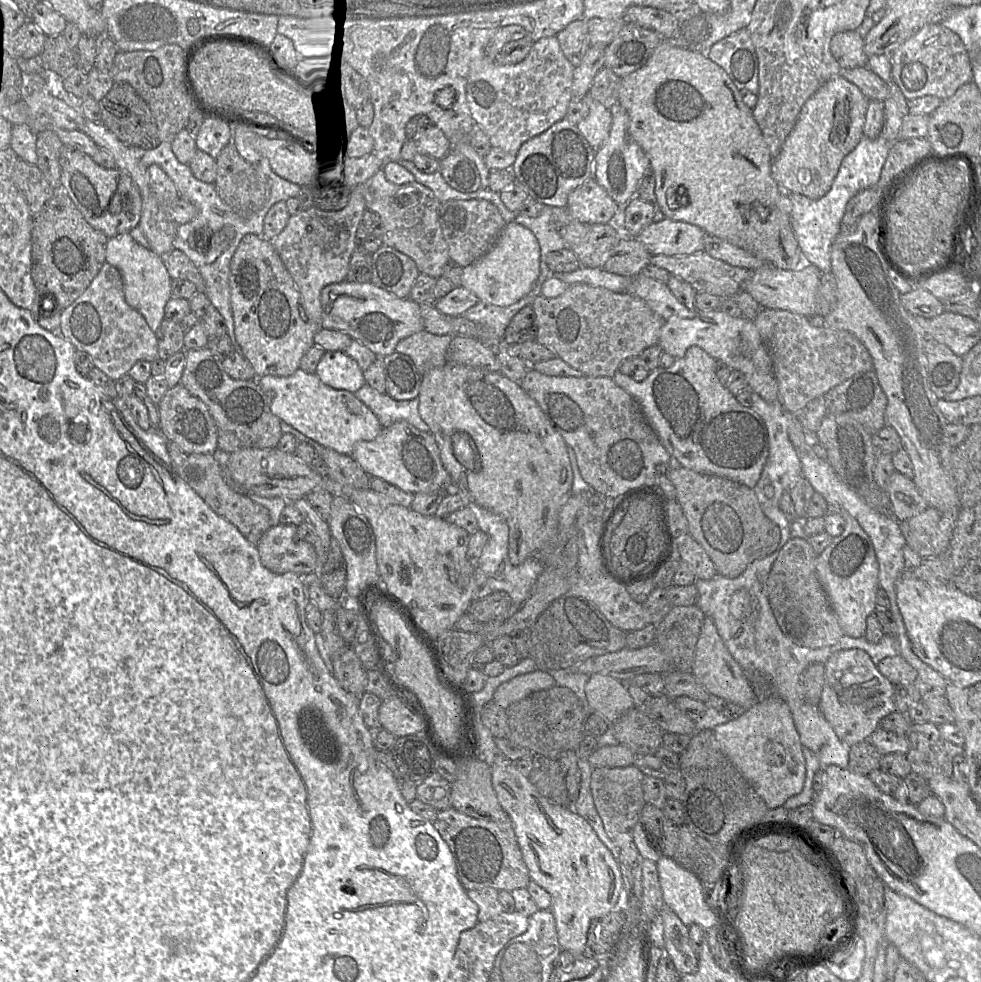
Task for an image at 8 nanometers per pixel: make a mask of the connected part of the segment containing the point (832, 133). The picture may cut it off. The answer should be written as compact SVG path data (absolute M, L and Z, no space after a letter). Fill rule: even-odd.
M842 75L823 84L802 106L795 126L772 161L771 176L779 187L811 200L823 197L830 190L842 160L863 138L869 103L860 89Z

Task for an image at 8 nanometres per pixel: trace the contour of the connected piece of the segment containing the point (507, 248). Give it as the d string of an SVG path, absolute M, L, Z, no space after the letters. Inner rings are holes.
M507 222L495 246L484 256L463 268L461 286L472 291L480 301L496 306L510 306L533 288L540 274L540 247L526 227Z

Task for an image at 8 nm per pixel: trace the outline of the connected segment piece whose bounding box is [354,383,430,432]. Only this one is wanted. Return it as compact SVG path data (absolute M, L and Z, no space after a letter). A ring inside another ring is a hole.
M367 383L354 394L373 411L383 427L404 420L423 432L430 432L429 426L419 414L418 398L396 400L387 393L378 392Z

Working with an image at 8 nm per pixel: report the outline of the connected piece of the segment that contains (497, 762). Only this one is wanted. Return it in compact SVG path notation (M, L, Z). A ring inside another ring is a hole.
M502 753L498 754L491 765L491 776L498 801L512 821L530 880L551 895L550 910L555 919L561 949L570 952L574 957L582 957L592 920L600 920L616 910L621 916L629 914L629 894L617 859L599 839L589 823L578 815L572 806L560 806L550 802Z

